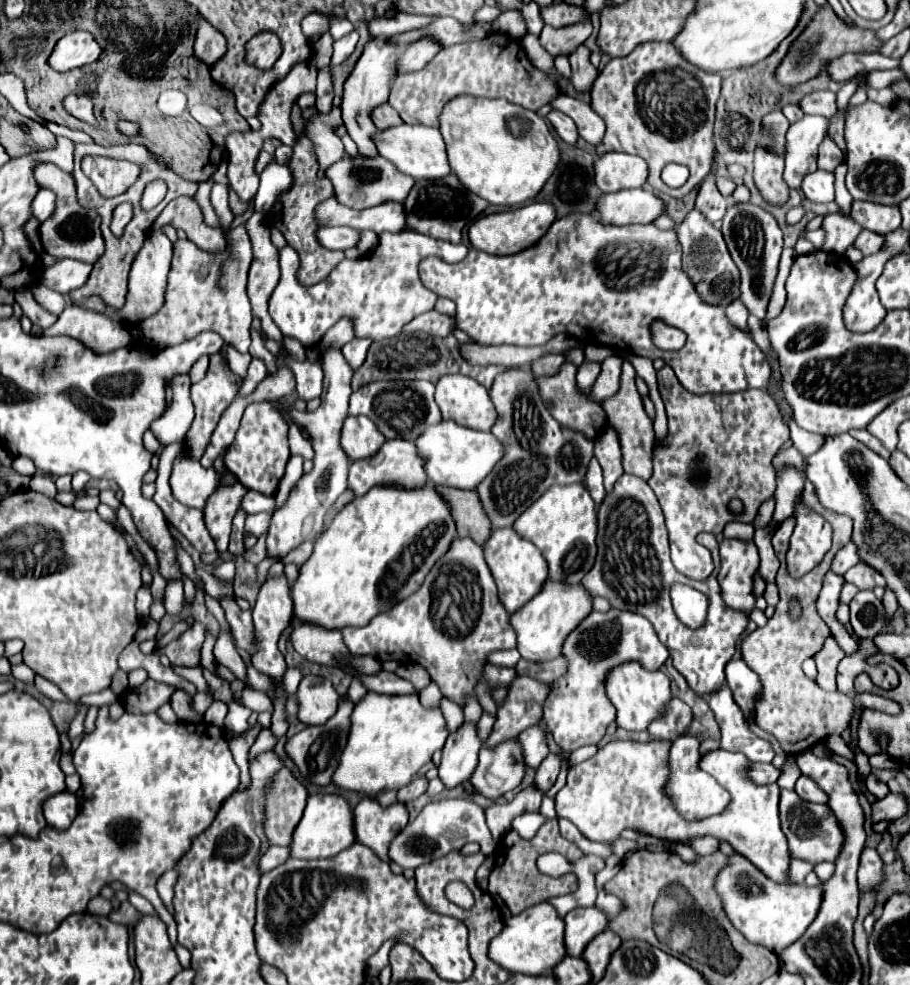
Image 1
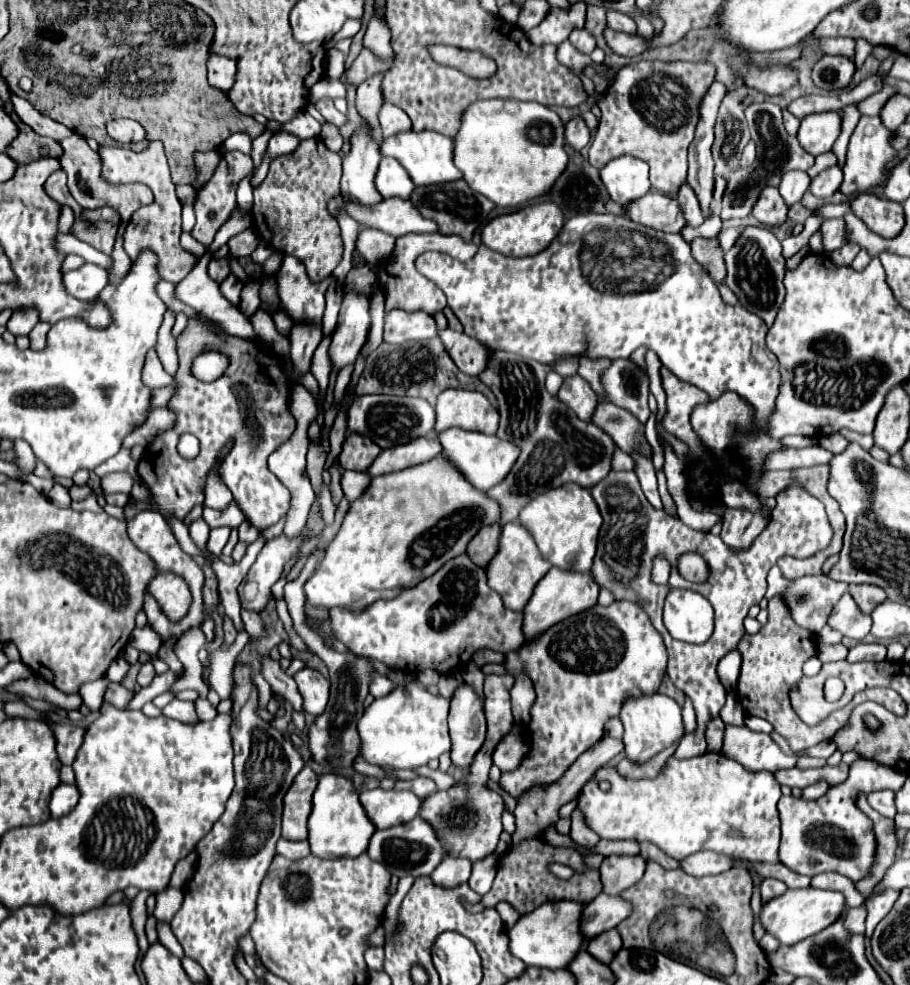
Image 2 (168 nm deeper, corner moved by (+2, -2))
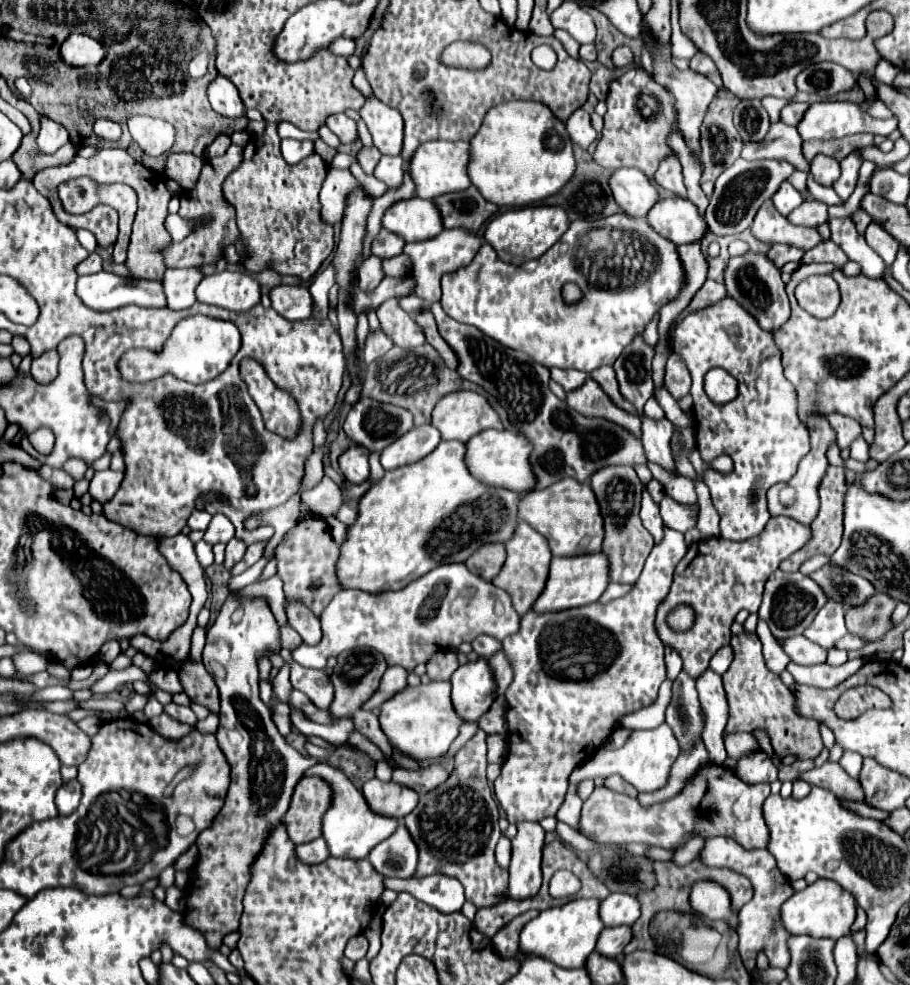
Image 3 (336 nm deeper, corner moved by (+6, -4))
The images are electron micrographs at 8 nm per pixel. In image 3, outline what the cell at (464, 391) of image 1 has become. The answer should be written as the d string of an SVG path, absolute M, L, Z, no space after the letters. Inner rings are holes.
M455 391L441 397L433 409L431 425L439 429L443 441L467 441L479 431L503 429L497 411L483 395L473 391Z

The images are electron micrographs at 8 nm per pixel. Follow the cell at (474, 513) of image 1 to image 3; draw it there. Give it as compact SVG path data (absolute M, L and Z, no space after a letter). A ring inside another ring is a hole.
M503 543L481 545L465 561L465 565L469 567L469 571L473 571L475 575L481 575L483 579L489 579L489 581L497 575L497 571L501 571L503 563L505 563L505 547L503 547Z

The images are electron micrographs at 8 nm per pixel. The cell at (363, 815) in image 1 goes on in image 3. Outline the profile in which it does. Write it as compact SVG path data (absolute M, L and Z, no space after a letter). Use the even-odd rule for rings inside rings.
M379 779L367 781L363 785L363 795L365 795L371 811L375 811L377 815L383 815L383 817L397 819L397 821L403 821L403 817L409 815L419 801L419 795L413 789L401 787L393 781L383 783Z

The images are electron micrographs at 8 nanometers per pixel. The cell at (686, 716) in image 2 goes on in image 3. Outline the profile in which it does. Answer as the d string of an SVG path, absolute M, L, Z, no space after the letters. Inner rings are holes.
M665 647L665 649L667 649L667 655L665 655L665 661L667 661L667 679L673 683L677 679L677 675L681 673L681 657L673 649L669 649L669 647Z

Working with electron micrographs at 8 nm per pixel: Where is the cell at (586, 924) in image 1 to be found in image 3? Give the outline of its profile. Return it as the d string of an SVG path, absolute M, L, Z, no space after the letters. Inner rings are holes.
M611 893L607 899L601 901L599 917L605 927L617 925L633 925L639 919L639 903L633 895L625 893Z

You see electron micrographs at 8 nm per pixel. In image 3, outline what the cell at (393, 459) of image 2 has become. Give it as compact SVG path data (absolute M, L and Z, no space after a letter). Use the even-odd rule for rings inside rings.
M419 425L415 431L409 431L409 435L403 435L397 439L397 443L391 443L381 453L381 465L385 471L409 465L413 461L419 461L427 457L441 441L441 435L433 425Z

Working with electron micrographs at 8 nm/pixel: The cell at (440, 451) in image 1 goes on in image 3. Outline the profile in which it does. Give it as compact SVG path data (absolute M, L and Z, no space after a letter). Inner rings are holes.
M487 429L481 431L479 435L473 435L467 443L465 443L465 463L471 471L471 475L481 481L483 485L489 487L499 487L499 489L509 489L509 491L525 491L531 489L535 485L533 479L533 471L529 465L529 443L517 435L511 429L503 429L503 431L495 431L495 429Z

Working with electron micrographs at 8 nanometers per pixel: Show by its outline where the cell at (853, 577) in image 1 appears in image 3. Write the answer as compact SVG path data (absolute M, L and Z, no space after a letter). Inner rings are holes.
M885 593L871 595L865 603L849 607L845 611L845 623L849 633L861 635L869 641L881 639L889 627L889 615L893 613L893 599Z

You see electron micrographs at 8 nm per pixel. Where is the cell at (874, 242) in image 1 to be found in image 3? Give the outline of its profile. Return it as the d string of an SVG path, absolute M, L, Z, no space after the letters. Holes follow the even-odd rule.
M825 241L821 243L821 247L813 247L805 253L801 263L833 263L835 267L843 269L843 265L849 261L849 257L843 253L843 249L839 245L835 245L833 241Z

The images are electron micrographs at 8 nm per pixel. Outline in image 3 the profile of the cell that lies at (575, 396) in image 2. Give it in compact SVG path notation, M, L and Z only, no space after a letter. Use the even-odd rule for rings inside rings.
M553 367L551 379L557 381L565 389L565 393L569 393L569 391L579 389L587 381L587 373L583 373L583 371L561 371L561 369Z

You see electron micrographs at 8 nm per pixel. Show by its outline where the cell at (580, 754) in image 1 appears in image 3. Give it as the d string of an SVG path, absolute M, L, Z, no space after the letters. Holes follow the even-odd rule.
M519 823L517 835L511 839L513 853L509 863L509 895L515 899L533 897L541 887L541 851L543 851L545 829L539 823Z

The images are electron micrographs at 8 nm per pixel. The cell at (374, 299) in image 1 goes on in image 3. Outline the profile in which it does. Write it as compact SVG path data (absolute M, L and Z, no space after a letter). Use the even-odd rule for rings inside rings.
M443 229L441 235L427 239L427 241L417 241L417 243L405 243L403 253L411 257L413 269L411 277L415 281L413 295L425 299L429 305L441 301L441 285L439 279L445 271L453 271L459 267L465 267L481 247L481 237L469 233L469 231L459 231L459 229Z

